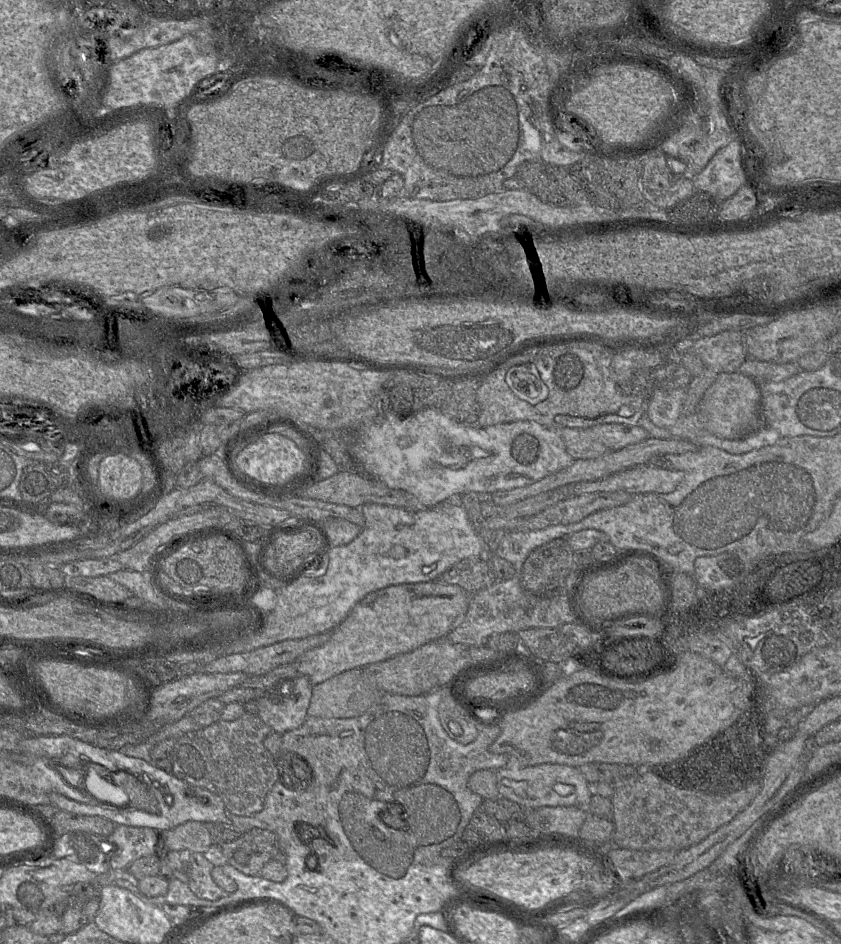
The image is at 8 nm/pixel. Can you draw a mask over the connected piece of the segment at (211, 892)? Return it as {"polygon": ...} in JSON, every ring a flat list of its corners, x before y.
{"polygon":[[195,853,188,885,199,897,216,901,231,893,228,893,215,881,214,867,215,865,205,857,204,853]]}

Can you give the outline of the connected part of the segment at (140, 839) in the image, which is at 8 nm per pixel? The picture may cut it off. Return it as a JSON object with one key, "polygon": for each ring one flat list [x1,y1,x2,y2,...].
{"polygon":[[116,825,110,835,115,851,110,864,115,871,126,871,135,860,157,853,161,834,151,828]]}

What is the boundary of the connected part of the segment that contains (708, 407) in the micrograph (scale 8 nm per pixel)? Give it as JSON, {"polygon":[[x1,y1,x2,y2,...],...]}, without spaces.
{"polygon":[[740,371,719,374,699,405,702,426,711,433,727,439,741,438,762,428,764,422,758,383]]}

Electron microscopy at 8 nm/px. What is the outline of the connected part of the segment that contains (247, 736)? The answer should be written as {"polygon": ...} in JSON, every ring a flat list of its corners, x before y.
{"polygon":[[254,702,244,705,246,713,237,720,220,719,200,730,165,738,155,743,151,749,152,765,184,780,194,788,216,794,236,816,249,816,260,812,271,787,280,779,278,761,265,745,265,738,272,729,256,714]]}

